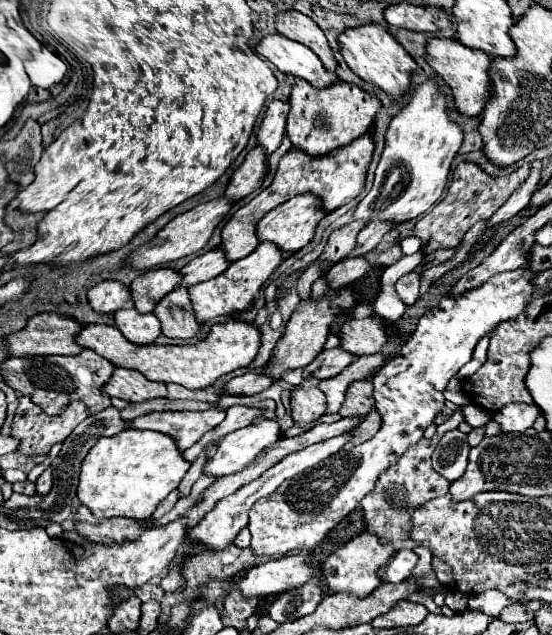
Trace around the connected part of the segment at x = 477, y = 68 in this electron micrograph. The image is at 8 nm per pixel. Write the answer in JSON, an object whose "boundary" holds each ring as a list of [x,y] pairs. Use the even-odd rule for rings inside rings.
{"boundary":[[[430,37],[428,47],[426,47],[426,59],[432,65],[432,69],[446,79],[450,89],[454,91],[456,107],[464,115],[480,115],[490,99],[490,57],[484,51],[474,51],[466,49],[462,43],[456,39],[444,39],[444,37]]]}

